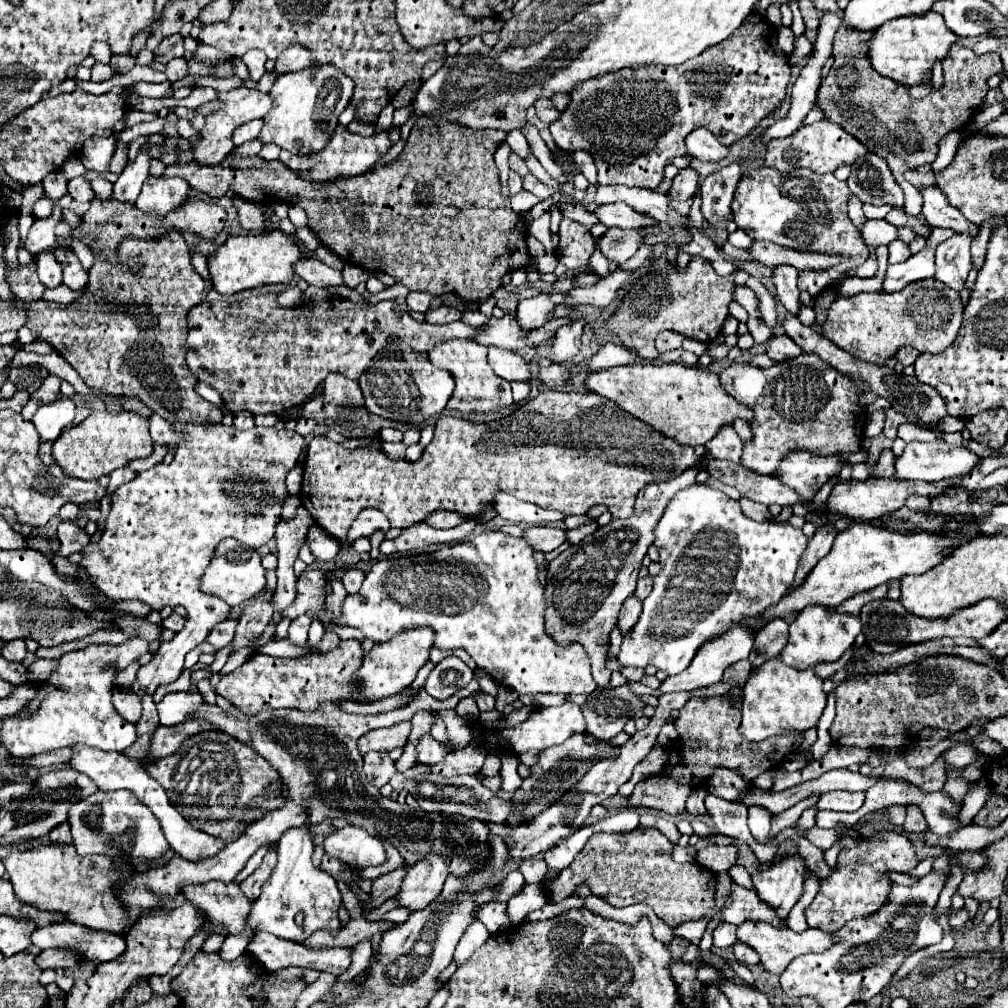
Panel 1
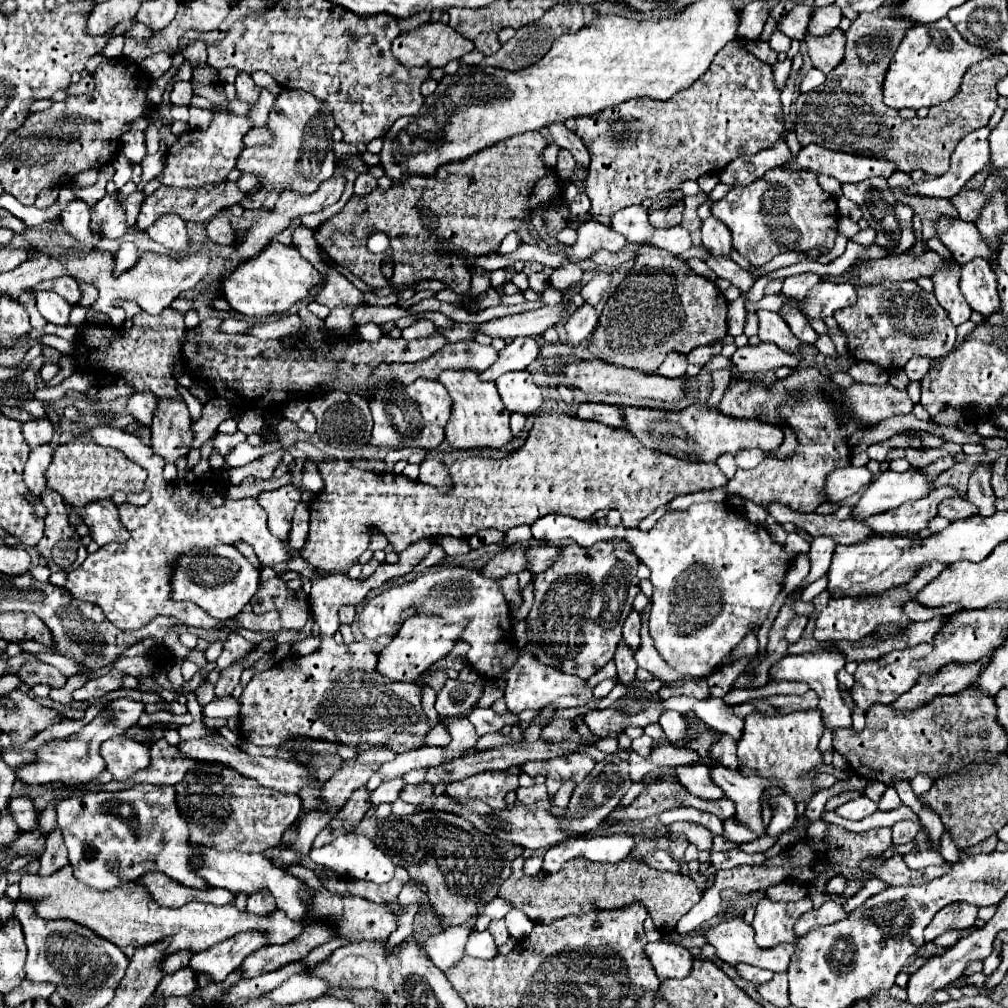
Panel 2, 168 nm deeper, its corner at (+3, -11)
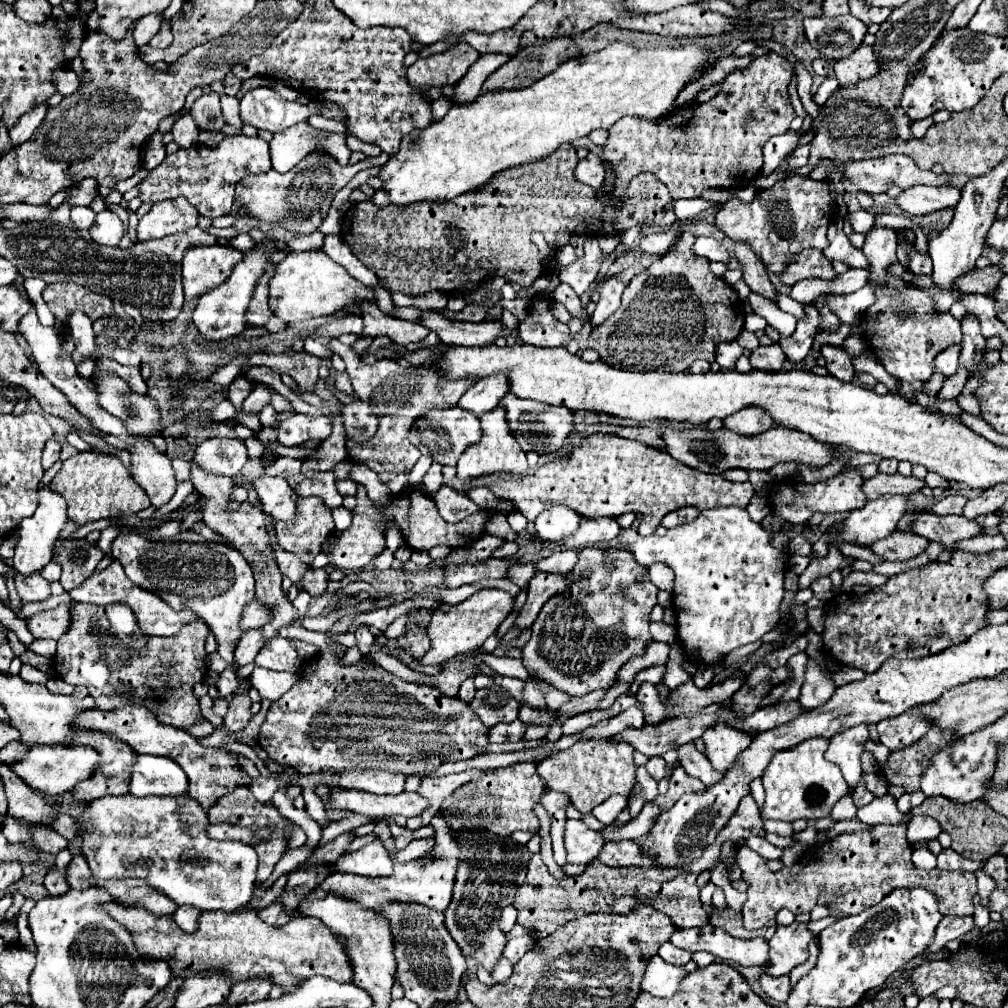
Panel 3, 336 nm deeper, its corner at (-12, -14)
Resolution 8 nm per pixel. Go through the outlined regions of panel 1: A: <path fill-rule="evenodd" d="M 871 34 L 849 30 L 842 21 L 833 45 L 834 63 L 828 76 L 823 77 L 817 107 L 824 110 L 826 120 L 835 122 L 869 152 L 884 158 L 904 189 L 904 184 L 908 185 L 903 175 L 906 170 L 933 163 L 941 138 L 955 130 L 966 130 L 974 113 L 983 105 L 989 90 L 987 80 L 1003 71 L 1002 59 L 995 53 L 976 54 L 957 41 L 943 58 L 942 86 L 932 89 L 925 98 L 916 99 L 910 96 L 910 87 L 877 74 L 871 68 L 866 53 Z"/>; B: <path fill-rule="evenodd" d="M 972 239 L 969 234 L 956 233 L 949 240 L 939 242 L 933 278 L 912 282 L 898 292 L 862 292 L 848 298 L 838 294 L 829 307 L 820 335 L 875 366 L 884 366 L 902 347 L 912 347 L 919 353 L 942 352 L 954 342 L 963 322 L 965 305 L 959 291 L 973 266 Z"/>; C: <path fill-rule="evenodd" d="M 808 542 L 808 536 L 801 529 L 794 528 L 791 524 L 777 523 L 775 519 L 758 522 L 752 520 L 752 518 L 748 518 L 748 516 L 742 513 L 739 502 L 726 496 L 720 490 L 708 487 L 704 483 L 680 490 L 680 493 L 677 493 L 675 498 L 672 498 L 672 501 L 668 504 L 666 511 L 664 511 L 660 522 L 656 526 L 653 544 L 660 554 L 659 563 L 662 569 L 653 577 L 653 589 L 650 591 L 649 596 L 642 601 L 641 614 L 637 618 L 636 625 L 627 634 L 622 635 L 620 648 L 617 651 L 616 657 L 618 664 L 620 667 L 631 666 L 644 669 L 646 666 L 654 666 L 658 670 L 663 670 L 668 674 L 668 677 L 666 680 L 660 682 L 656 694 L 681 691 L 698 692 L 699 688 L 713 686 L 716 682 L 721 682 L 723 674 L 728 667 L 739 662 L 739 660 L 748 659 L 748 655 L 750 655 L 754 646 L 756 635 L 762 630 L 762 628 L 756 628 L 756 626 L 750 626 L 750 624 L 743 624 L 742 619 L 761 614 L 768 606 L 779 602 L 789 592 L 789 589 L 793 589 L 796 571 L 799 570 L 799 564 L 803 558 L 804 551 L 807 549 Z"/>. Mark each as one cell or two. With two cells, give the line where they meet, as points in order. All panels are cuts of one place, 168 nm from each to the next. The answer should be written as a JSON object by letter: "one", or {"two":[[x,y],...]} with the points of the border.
{"A":"one","B":{"two":[[935,278],[947,285],[958,291]]},"C":{"two":[[741,622],[705,641],[684,669],[668,675]]}}

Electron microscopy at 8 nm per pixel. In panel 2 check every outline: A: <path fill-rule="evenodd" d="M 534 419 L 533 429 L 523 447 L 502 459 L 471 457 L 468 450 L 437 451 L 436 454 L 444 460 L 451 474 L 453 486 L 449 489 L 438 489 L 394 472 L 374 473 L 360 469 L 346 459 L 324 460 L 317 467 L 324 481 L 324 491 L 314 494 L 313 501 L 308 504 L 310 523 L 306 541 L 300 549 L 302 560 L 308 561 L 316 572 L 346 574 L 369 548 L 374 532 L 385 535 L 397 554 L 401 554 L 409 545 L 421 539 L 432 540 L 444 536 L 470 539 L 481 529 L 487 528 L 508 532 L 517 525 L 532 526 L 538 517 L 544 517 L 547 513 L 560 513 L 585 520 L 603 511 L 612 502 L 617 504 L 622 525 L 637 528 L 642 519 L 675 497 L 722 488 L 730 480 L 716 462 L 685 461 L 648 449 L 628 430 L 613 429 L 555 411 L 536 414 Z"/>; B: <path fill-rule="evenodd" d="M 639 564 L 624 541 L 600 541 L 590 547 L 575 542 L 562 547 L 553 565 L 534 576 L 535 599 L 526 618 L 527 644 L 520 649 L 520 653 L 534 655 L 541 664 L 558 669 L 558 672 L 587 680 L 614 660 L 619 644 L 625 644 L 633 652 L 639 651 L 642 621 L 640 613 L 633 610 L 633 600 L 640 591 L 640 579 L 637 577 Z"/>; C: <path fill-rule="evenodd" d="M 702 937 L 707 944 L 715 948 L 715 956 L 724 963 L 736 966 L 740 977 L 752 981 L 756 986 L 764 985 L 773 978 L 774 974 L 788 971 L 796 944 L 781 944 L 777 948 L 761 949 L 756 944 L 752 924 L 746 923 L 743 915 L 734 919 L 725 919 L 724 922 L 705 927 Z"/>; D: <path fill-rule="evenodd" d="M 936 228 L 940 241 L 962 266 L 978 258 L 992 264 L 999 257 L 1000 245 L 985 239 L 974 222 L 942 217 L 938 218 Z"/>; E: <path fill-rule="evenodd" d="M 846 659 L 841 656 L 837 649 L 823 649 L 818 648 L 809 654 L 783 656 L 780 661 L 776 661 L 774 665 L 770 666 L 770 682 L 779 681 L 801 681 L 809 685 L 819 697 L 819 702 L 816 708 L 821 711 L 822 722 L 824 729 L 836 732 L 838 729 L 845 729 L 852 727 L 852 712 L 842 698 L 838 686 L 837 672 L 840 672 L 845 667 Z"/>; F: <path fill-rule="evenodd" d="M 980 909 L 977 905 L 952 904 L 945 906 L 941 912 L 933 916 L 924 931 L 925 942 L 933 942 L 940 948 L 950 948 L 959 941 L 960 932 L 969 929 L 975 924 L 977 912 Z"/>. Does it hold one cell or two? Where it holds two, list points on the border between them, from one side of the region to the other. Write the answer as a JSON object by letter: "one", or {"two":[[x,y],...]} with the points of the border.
{"A":"one","B":{"two":[[632,609],[622,624],[621,642]]},"C":{"two":[[735,965],[745,962],[760,968],[769,969],[774,973]]},"D":"one","E":"one","F":{"two":[[958,931],[955,928],[950,928],[941,932],[931,941]]}}

